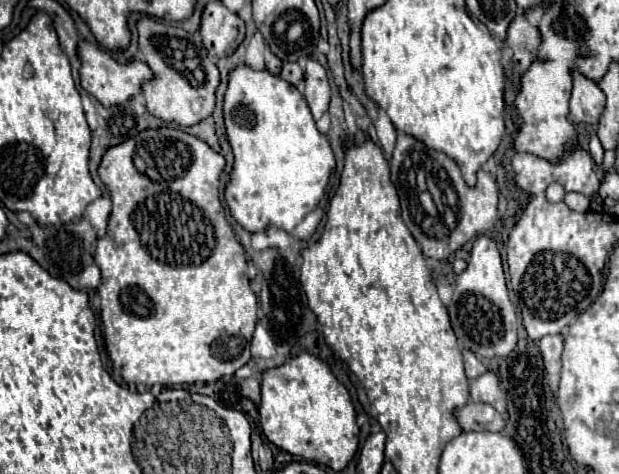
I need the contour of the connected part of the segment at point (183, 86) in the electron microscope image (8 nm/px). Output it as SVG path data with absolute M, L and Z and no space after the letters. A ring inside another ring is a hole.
M142 18L138 22L138 42L146 64L156 74L154 80L146 82L142 88L150 114L164 122L194 126L214 112L220 72L214 62L210 62L208 52L202 52L202 38L198 34L188 34L182 28L152 18Z

